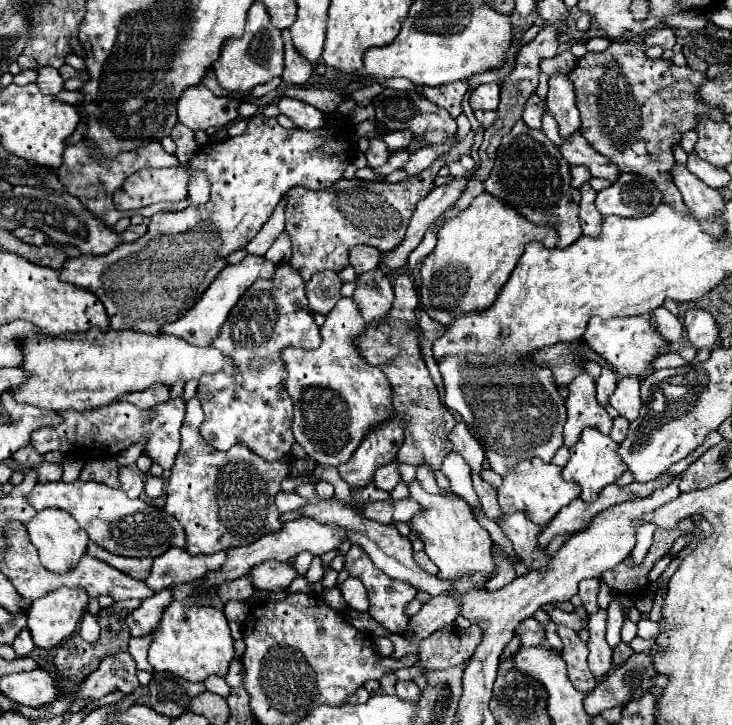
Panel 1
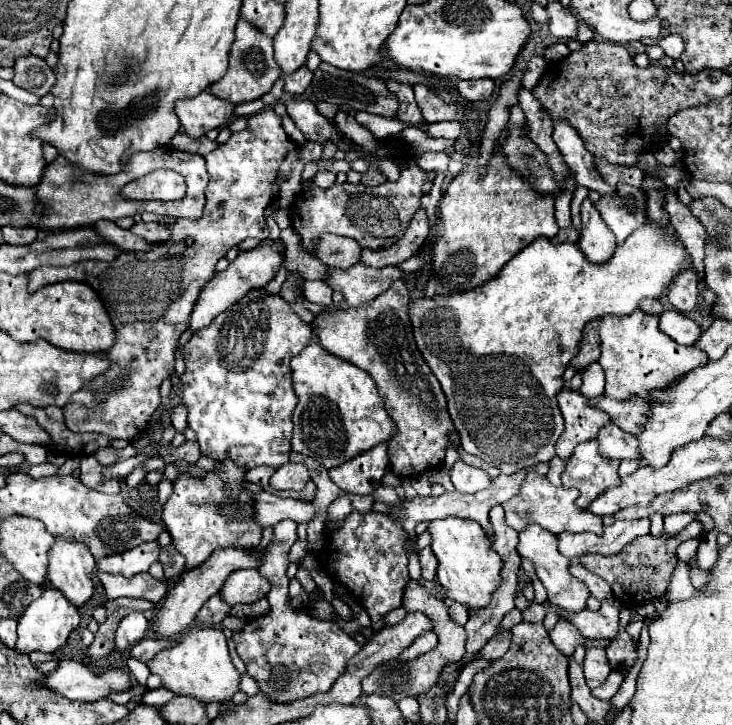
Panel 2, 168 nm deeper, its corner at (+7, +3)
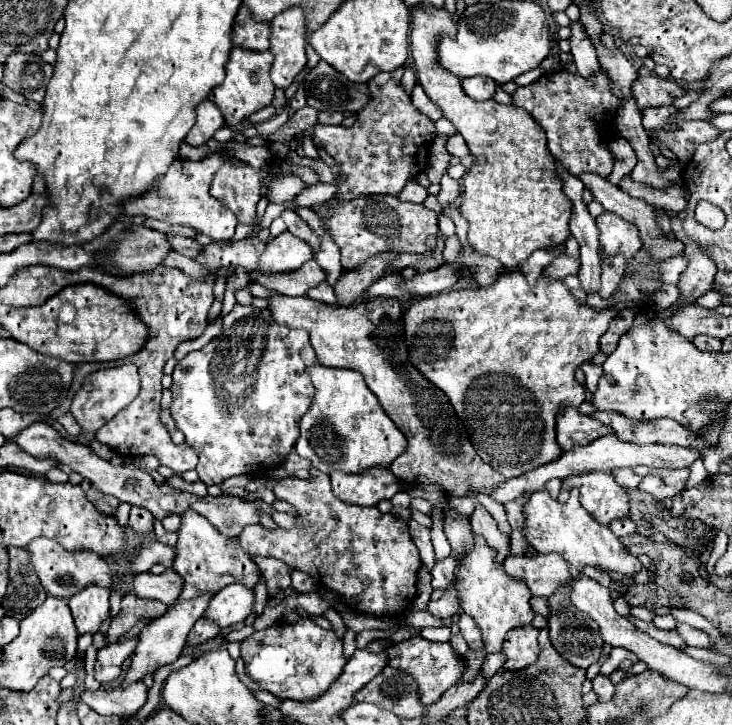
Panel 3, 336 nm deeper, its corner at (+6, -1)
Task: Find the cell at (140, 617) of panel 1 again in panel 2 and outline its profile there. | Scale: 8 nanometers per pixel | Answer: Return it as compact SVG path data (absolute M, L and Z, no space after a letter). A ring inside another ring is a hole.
M129 613L117 629L115 635L115 649L117 651L129 651L129 647L133 647L135 643L139 643L145 635L145 631L149 629L149 621L143 613Z

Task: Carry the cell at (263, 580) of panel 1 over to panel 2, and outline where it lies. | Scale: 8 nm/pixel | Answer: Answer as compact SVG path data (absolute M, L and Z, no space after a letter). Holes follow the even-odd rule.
M237 569L225 581L225 587L219 595L229 603L235 605L251 605L263 599L269 593L269 581L259 575L257 569Z

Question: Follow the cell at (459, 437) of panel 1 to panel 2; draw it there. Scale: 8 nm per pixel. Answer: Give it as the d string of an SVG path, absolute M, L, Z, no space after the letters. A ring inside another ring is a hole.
M461 459L455 463L453 471L451 471L451 481L455 485L457 491L461 493L475 493L481 491L485 487L489 487L491 477L483 471L483 469L475 469L465 465Z

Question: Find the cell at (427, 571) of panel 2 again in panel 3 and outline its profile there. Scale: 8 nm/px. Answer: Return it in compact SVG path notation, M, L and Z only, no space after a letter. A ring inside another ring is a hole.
M450 555L446 559L440 559L434 563L432 573L432 587L434 589L446 589L452 585L454 581L454 567L456 567L456 559Z

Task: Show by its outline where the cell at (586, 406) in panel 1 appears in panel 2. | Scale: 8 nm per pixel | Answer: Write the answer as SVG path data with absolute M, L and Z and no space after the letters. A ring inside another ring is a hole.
M563 389L557 395L557 401L565 419L565 429L559 441L555 443L555 449L557 449L557 455L567 461L579 443L595 439L597 431L605 427L611 419L603 411L589 407L587 399L577 391Z

